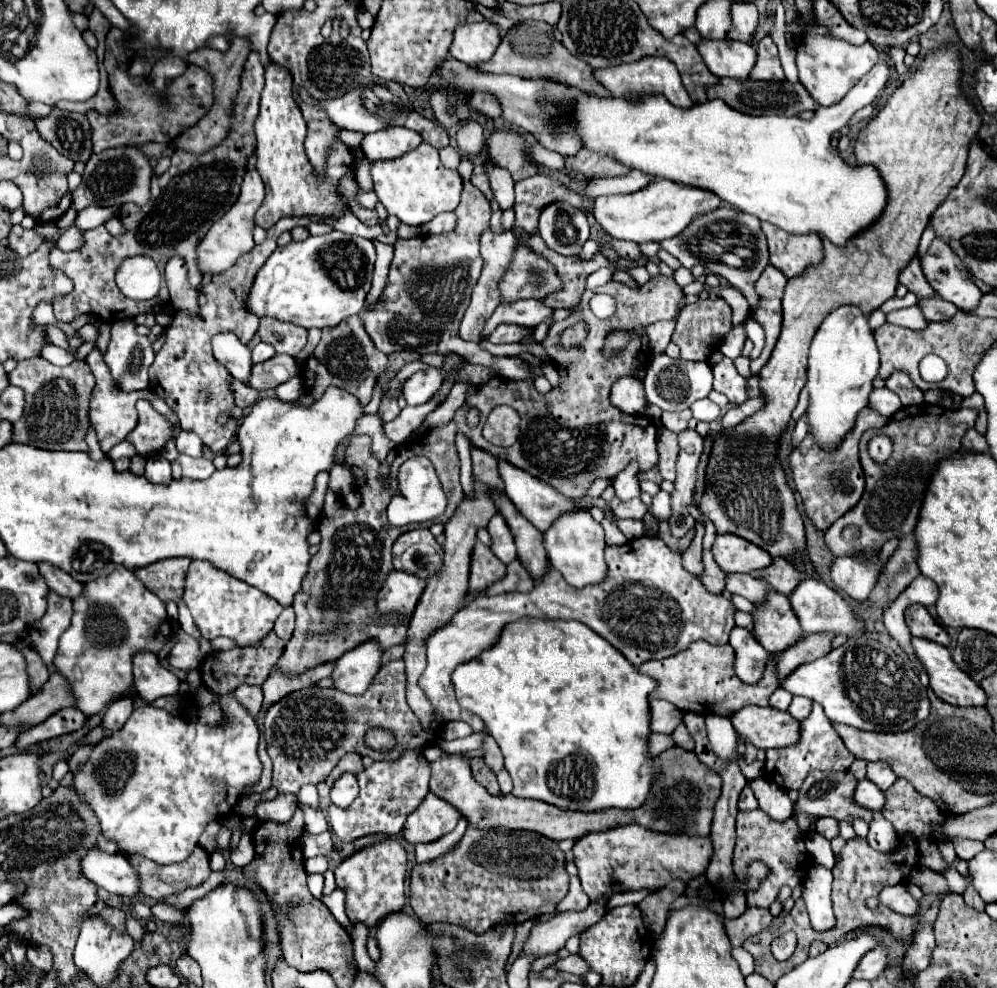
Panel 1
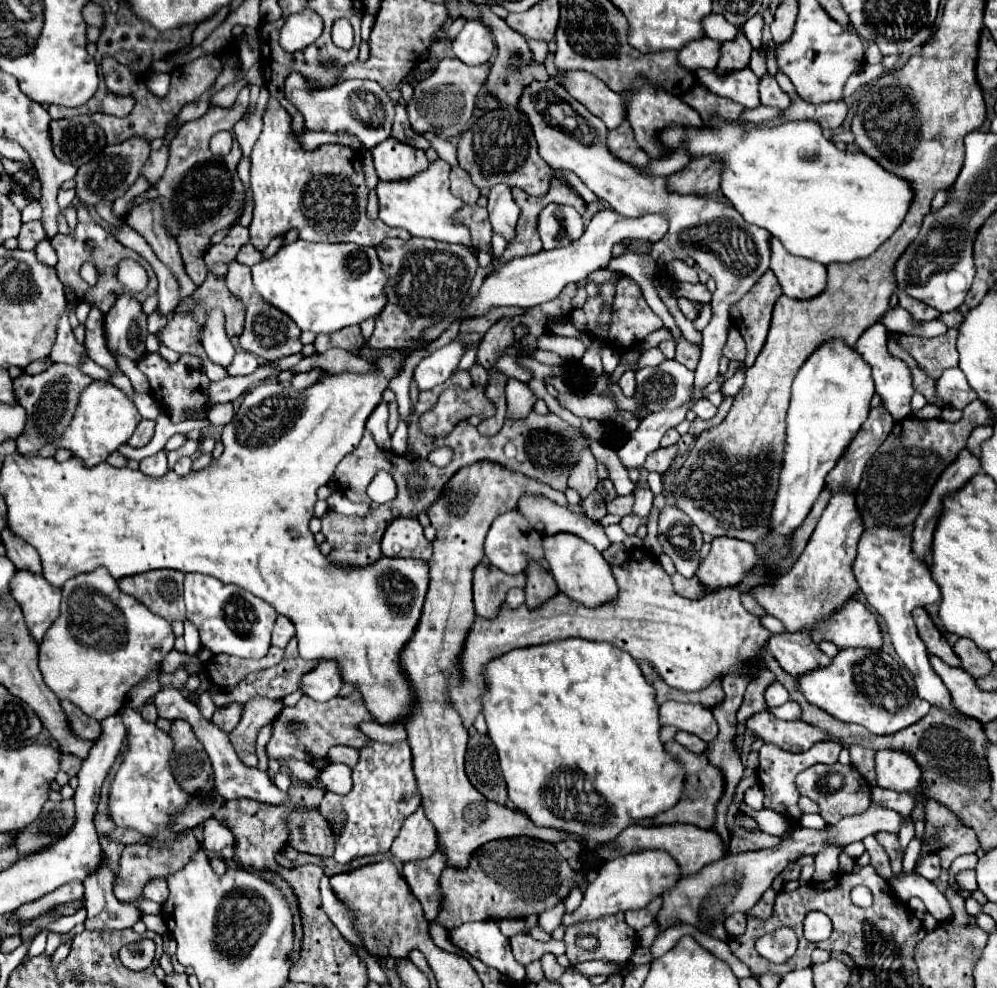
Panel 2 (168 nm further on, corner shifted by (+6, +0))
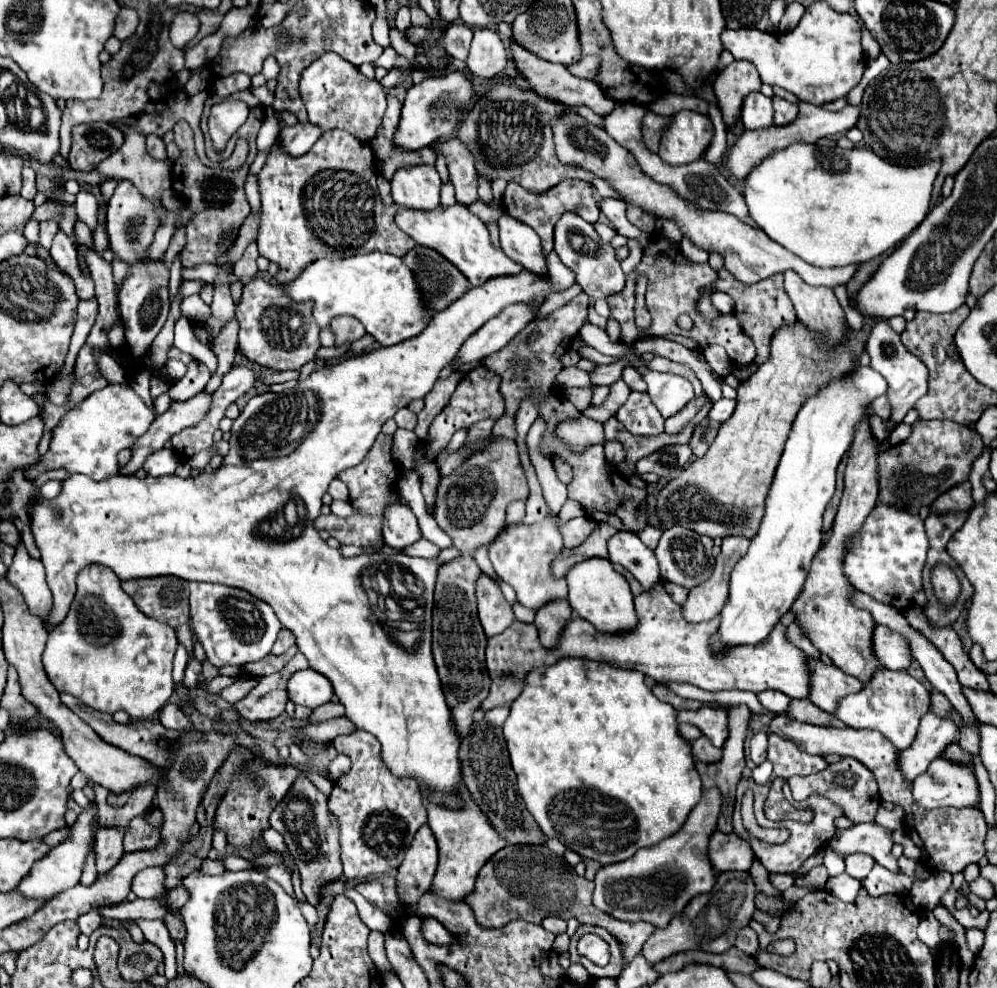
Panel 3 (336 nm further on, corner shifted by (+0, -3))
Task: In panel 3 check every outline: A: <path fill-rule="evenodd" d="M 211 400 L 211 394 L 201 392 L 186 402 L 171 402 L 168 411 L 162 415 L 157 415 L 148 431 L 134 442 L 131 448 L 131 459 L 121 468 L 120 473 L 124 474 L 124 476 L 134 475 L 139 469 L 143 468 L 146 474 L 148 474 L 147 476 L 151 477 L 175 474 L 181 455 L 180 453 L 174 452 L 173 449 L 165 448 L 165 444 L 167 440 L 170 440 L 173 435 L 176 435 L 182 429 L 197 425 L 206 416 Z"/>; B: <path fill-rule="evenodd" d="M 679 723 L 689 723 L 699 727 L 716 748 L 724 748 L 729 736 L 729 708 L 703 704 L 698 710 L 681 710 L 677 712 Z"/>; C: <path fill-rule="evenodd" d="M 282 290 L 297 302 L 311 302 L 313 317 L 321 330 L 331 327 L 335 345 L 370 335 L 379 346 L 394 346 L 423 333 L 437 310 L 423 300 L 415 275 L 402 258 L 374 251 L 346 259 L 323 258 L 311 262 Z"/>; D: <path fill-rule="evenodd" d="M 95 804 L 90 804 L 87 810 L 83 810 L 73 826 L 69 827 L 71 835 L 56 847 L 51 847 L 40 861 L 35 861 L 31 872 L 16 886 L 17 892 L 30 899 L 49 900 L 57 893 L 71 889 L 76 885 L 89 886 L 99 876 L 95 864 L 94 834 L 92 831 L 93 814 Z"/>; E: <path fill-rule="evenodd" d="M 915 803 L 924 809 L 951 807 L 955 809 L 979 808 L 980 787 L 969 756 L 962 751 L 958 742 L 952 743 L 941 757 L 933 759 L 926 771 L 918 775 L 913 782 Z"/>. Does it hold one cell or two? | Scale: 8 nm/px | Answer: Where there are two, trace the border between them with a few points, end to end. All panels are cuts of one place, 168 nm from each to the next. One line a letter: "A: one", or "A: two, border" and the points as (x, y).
A: two, border (164, 448), (162, 447), (152, 452), (143, 462), (143, 467)
B: one
C: two, border (330, 326), (329, 323), (337, 315), (351, 315), (361, 323), (367, 334)
D: two, border (93, 844), (82, 865), (80, 883)
E: two, border (942, 756), (956, 761), (970, 765)

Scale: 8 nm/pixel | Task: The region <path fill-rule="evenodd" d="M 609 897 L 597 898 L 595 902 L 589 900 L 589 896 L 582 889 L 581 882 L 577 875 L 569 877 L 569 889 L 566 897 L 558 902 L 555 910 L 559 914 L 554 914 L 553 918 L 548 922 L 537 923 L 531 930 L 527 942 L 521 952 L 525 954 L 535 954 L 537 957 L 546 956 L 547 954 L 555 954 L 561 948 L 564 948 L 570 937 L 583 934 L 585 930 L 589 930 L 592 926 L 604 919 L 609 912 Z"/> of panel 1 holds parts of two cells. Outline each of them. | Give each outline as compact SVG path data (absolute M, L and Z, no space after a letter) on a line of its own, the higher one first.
M577 875L569 877L569 889L566 893L566 897L562 901L558 902L555 910L559 913L573 911L586 910L588 904L590 904L589 896L582 889L581 882Z
M597 898L588 904L586 910L561 912L554 914L548 922L535 924L521 952L537 957L557 953L570 937L583 934L604 919L610 909L609 899Z

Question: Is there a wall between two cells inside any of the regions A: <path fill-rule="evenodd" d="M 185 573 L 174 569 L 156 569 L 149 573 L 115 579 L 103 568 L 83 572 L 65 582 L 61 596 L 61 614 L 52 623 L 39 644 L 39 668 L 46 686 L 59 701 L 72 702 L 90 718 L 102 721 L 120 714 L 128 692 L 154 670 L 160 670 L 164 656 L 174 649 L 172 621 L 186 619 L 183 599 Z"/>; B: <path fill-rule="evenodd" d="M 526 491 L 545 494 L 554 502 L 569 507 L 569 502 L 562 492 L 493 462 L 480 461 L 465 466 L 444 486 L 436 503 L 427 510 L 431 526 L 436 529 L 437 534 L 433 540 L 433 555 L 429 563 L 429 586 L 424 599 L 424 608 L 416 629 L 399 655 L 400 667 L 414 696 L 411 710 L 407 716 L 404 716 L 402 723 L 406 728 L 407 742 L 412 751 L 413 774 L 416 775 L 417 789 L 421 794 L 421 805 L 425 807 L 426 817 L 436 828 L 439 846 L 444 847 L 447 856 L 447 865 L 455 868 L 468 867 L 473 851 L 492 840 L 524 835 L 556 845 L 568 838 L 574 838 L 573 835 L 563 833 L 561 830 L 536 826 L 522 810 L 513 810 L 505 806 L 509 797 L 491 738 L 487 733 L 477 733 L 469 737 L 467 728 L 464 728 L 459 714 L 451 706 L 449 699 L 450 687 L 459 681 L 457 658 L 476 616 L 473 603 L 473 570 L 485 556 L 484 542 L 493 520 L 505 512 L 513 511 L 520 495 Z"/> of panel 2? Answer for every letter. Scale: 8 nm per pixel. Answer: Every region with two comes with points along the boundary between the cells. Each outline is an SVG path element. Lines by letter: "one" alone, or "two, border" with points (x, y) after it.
A: two, border (117, 579), (117, 585), (124, 592), (135, 597), (152, 612), (170, 623)
B: two, border (469, 737), (464, 757), (464, 772), (467, 778), (483, 797), (504, 805)

